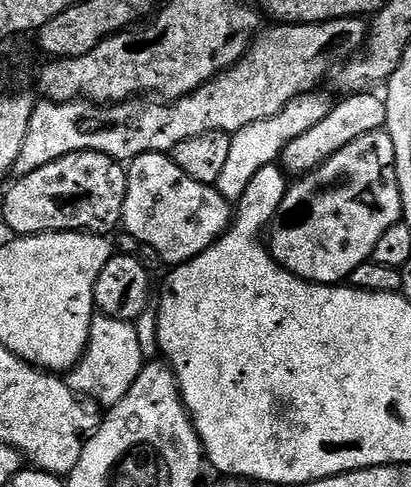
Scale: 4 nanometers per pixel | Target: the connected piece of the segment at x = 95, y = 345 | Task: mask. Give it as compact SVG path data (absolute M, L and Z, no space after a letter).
M108 315L92 319L87 352L65 379L76 395L98 403L100 408L110 409L118 405L129 389L133 389L133 381L137 381L145 362L143 343L135 327L138 326L134 322L126 323Z

